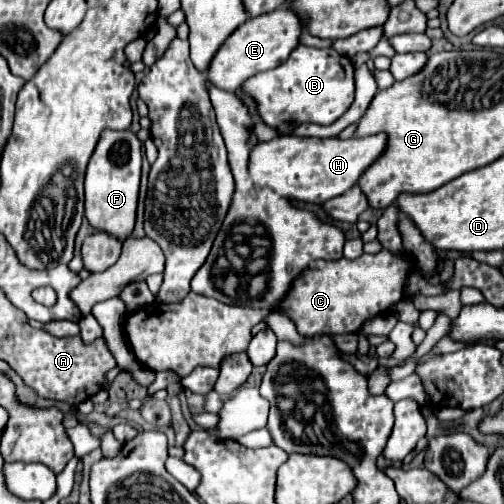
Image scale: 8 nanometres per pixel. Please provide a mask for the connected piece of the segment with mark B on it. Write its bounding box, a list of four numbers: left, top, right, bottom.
[241,45,355,135]

